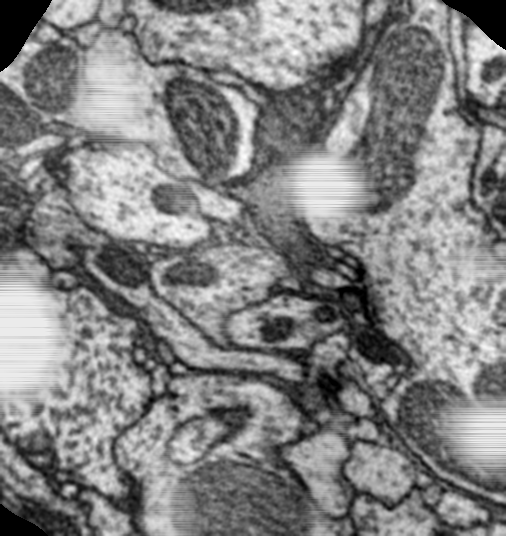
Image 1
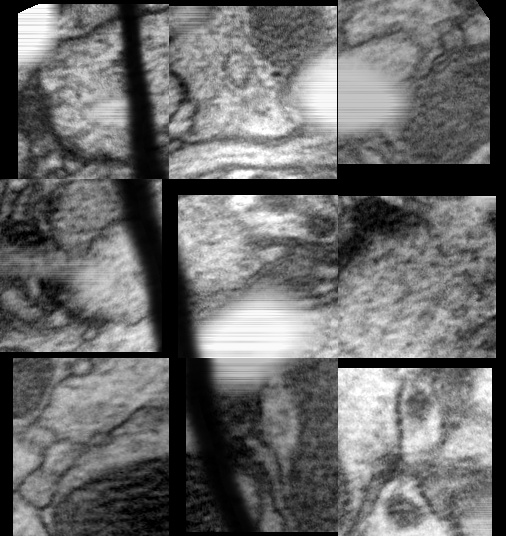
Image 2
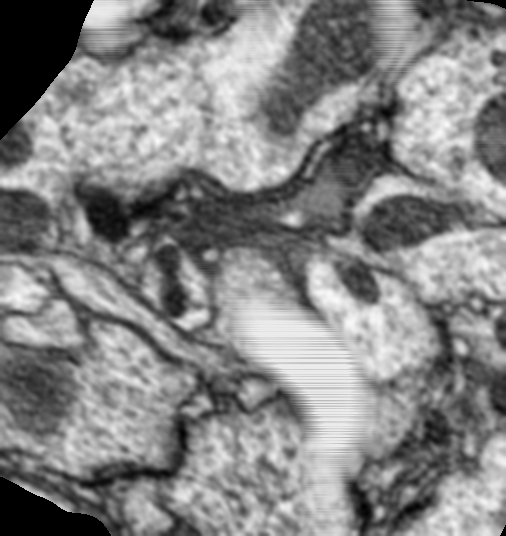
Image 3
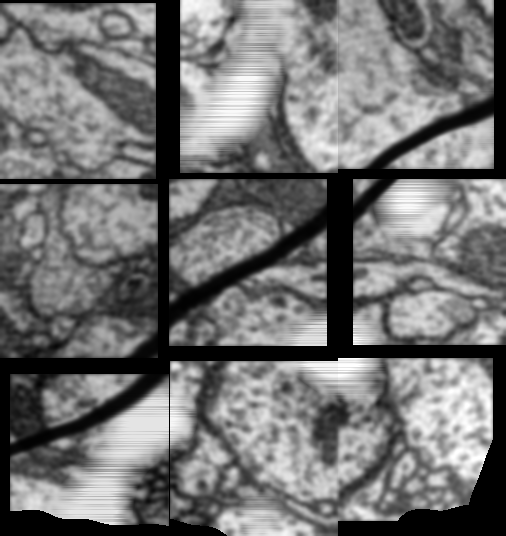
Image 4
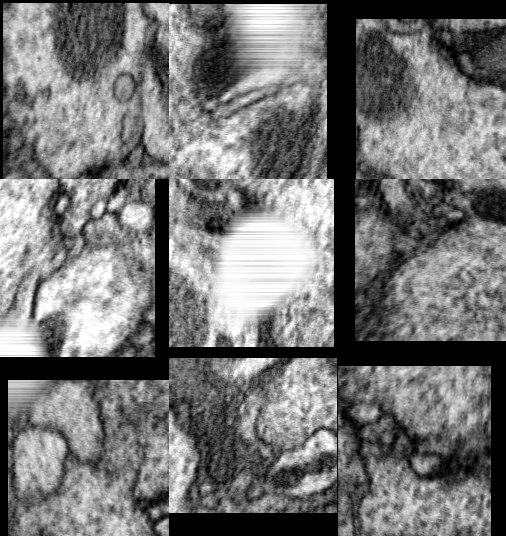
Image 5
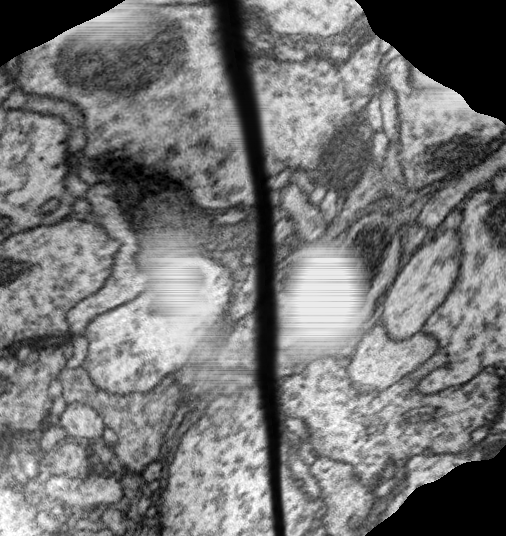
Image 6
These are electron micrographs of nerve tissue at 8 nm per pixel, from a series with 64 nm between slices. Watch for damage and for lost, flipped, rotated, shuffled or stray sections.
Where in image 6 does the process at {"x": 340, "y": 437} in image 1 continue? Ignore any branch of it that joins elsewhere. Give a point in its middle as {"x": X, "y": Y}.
{"x": 378, "y": 363}

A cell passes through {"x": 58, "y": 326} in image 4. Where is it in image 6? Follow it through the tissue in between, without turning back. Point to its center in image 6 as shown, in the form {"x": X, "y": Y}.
{"x": 153, "y": 470}

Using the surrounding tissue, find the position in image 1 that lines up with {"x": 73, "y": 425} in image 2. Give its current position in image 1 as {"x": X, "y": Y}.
{"x": 109, "y": 40}

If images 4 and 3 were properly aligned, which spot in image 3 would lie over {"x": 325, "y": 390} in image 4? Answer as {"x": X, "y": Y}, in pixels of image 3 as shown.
{"x": 62, "y": 365}

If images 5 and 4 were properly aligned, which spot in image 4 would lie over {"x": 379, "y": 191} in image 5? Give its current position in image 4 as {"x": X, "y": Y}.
{"x": 11, "y": 282}

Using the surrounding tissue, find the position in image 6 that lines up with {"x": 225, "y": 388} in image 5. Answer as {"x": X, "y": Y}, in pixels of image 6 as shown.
{"x": 219, "y": 266}

